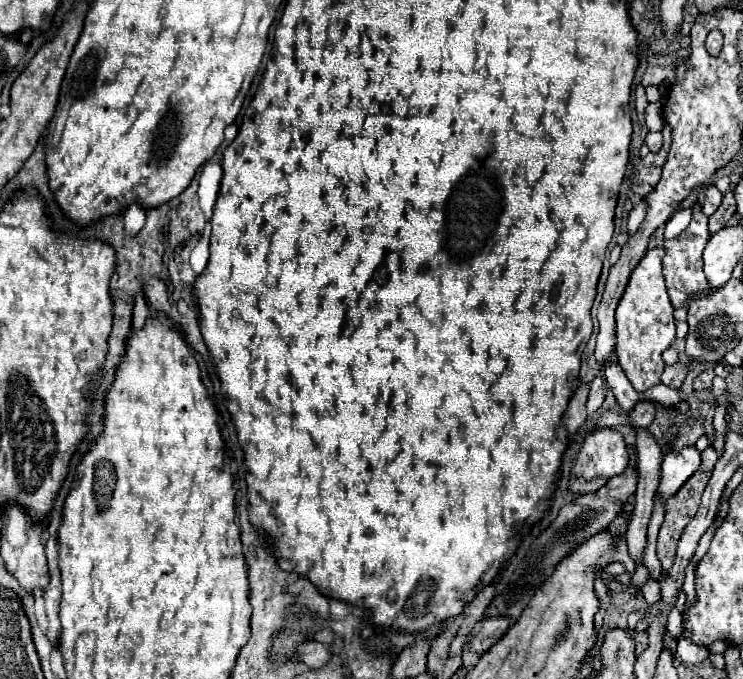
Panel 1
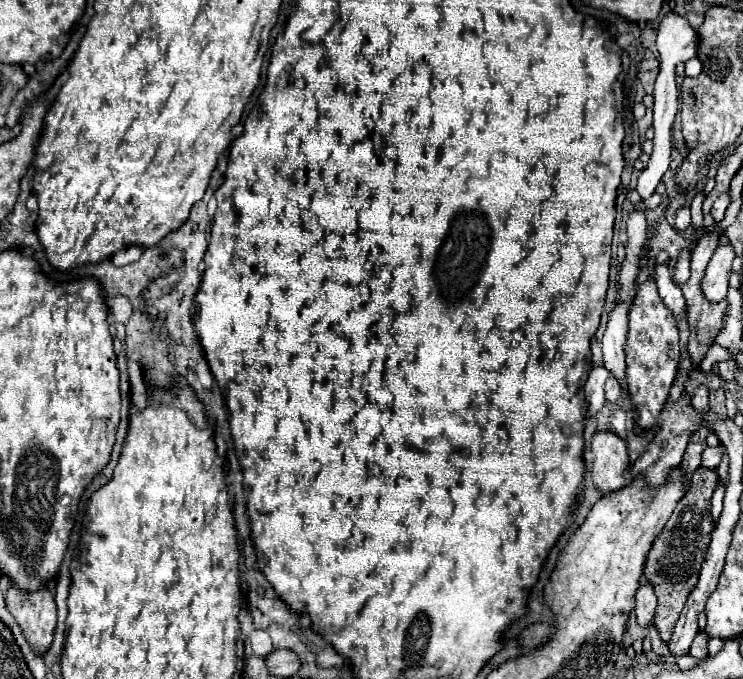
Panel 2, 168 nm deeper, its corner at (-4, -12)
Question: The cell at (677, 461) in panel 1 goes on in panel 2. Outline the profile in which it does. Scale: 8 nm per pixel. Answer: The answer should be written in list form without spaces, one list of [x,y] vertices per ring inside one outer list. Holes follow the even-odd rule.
[[[722,446],[706,448],[706,450],[704,450],[704,454],[702,454],[702,466],[704,466],[704,468],[718,468],[718,464],[720,464],[722,456],[724,456]]]

